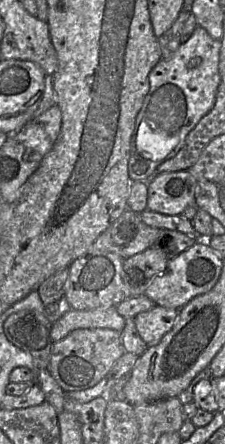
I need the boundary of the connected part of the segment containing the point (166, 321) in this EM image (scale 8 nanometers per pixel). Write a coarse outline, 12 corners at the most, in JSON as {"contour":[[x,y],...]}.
{"contour":[[156,305],[134,317],[148,346],[171,330],[179,309]]}

